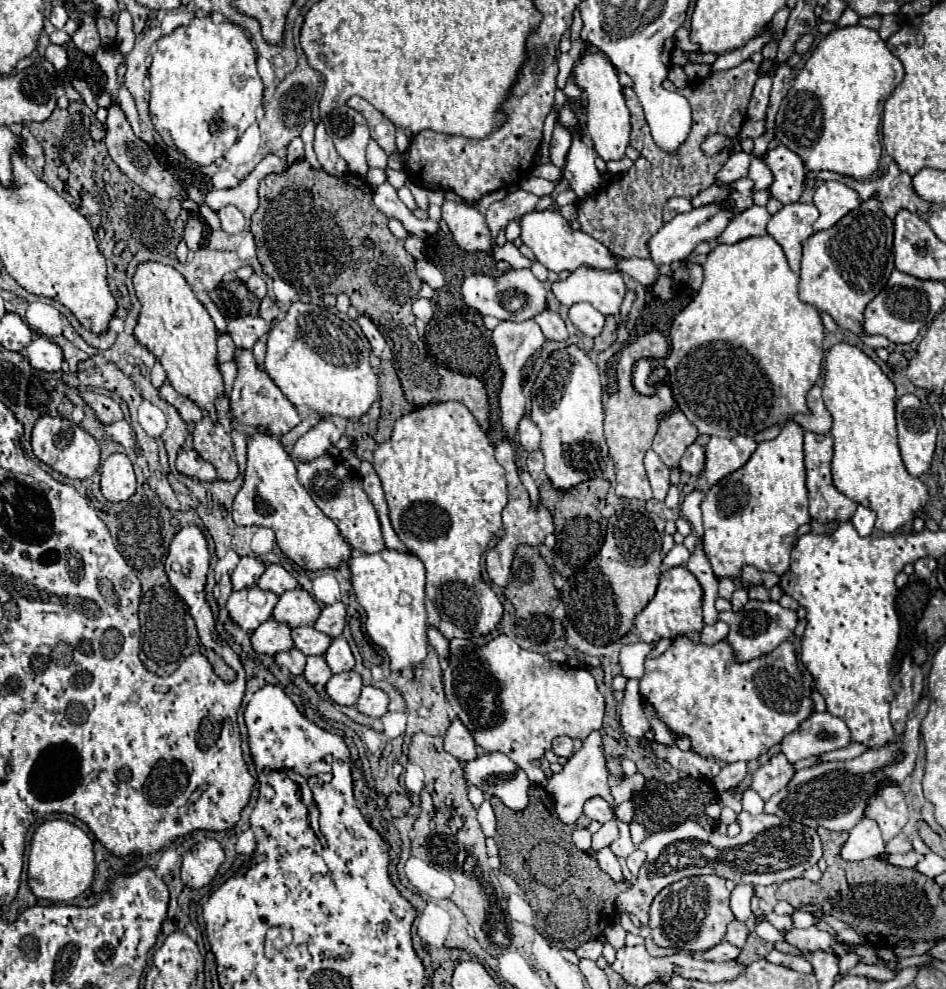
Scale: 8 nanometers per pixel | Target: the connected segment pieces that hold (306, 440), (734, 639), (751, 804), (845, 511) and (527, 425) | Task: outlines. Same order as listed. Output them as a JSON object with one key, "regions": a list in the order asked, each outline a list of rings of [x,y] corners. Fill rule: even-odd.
{"regions":[[[[321,420],[315,428],[311,428],[305,436],[301,436],[289,456],[295,462],[311,462],[319,456],[323,456],[329,446],[333,446],[339,438],[343,436],[343,430],[331,422],[331,420]]],[[[749,600],[741,612],[719,612],[719,620],[727,622],[731,626],[731,632],[727,636],[727,642],[733,646],[735,656],[739,662],[747,662],[753,658],[759,658],[761,654],[773,652],[781,642],[789,640],[793,636],[793,630],[797,626],[797,614],[795,610],[783,608],[779,602],[759,602]]],[[[745,790],[743,794],[743,810],[751,814],[761,814],[763,812],[763,800],[755,790]]],[[[805,432],[803,448],[805,448],[805,468],[807,468],[807,490],[809,490],[809,514],[811,514],[811,518],[821,522],[821,524],[849,520],[855,514],[857,504],[833,486],[833,480],[831,480],[833,438],[829,434],[821,436],[821,434],[813,434],[813,432]]],[[[523,416],[521,422],[519,422],[519,436],[521,436],[521,446],[527,450],[527,452],[533,452],[539,448],[539,428],[535,426],[535,422],[529,418],[529,416]]]]}

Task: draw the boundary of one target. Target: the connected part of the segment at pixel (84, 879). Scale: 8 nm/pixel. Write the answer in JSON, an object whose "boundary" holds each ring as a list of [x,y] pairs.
{"boundary":[[[47,820],[35,830],[31,838],[27,876],[29,888],[37,898],[53,902],[73,900],[91,886],[93,874],[95,874],[93,842],[81,828],[65,820]]]}

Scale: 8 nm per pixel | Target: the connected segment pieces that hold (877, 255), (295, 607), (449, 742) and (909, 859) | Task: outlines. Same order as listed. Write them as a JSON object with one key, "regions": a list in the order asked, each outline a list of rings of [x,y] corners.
{"regions":[[[[869,198],[851,210],[833,228],[815,232],[803,240],[801,258],[801,282],[799,298],[805,304],[815,306],[819,312],[827,312],[837,326],[857,334],[871,348],[887,348],[885,336],[863,336],[863,310],[887,284],[893,272],[893,220],[879,208],[877,198]]],[[[299,586],[279,596],[279,602],[273,610],[273,620],[281,624],[289,624],[291,628],[313,626],[319,612],[321,612],[321,606],[311,598],[309,592],[305,592]]],[[[455,718],[445,734],[445,750],[449,754],[453,754],[459,762],[467,762],[467,760],[475,760],[475,740],[469,734],[469,730],[461,724],[459,718]]],[[[915,850],[907,852],[907,854],[883,854],[883,856],[877,856],[881,860],[887,860],[887,864],[895,864],[899,868],[915,868],[915,864],[923,858],[921,854],[917,854]]]]}

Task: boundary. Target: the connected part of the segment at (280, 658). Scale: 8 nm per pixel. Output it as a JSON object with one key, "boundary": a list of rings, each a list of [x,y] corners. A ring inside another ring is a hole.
{"boundary":[[[291,648],[287,652],[279,652],[275,656],[275,664],[281,666],[281,668],[287,668],[291,674],[303,674],[303,668],[305,668],[305,660],[307,656],[303,652],[299,652],[297,648]]]}

